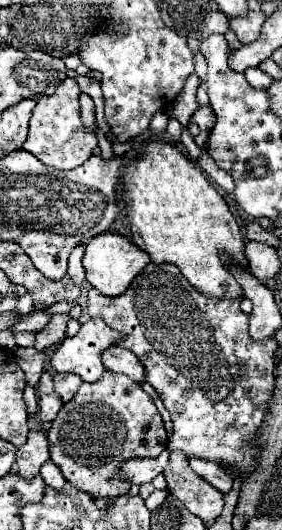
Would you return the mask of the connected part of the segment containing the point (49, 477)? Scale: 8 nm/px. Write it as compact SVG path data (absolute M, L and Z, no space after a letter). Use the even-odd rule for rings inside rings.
M47 461L47 463L41 467L41 477L43 477L43 481L45 481L47 487L61 489L61 487L65 485L63 473L61 473L61 469L59 469L53 461Z

